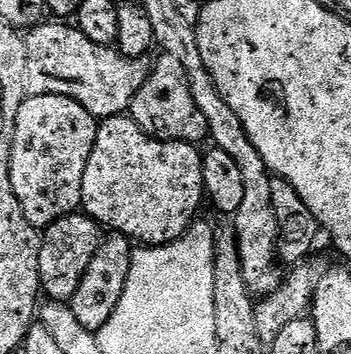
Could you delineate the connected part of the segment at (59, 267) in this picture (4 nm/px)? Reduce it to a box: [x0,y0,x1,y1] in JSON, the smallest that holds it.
[38,214,101,301]

